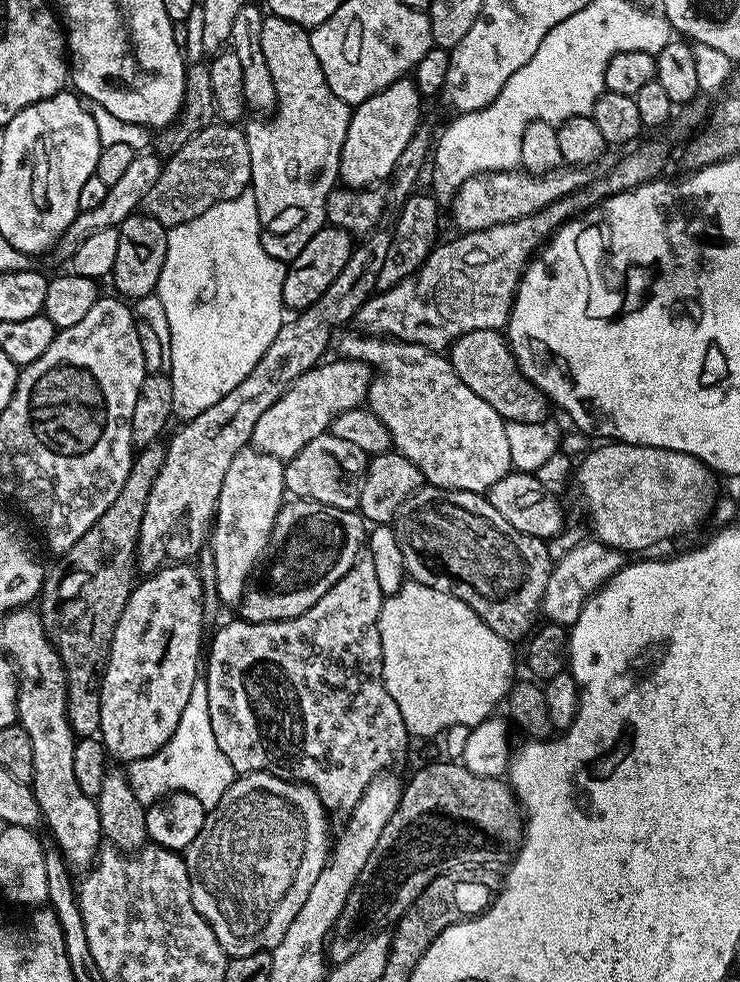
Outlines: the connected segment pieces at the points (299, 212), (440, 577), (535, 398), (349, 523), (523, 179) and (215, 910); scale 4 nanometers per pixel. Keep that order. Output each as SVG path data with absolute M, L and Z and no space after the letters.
M265 15L261 46L276 91L276 125L269 132L247 133L252 171L250 191L258 206L260 241L266 254L275 260L291 262L298 254L302 254L306 242L310 242L310 238L314 238L314 234L325 227L326 198L340 180L340 155L347 134L350 105L339 100L330 90L322 74L318 54L314 54L309 29L281 16Z
M421 487L420 491L413 494L400 507L400 512L394 521L394 527L396 537L398 538L398 546L402 550L402 562L404 563L405 573L415 583L422 586L430 586L434 590L442 590L446 594L450 594L454 598L466 602L470 606L470 610L474 610L474 614L478 614L482 618L482 622L486 622L486 626L490 626L490 630L497 632L503 640L516 642L519 636L525 635L524 637L527 637L533 631L533 629L531 630L532 623L535 622L536 616L538 620L542 612L544 595L546 594L546 582L552 573L554 556L548 553L548 548L544 545L547 543L541 537L527 536L518 530L514 530L514 526L510 526L510 522L506 522L506 518L502 518L502 514L498 514L498 510L494 510L494 506L490 506L487 495L478 492L459 492L458 490L450 490L449 488Z
M470 330L470 334L462 334L452 343L450 359L454 374L458 374L458 378L462 378L462 382L482 398L482 402L490 402L505 422L542 422L549 419L548 397L522 374L503 331Z
M323 506L311 510L313 512L301 522L300 529L289 534L280 556L273 560L268 554L260 557L244 587L244 597L238 605L239 619L261 624L294 618L310 610L310 606L314 606L314 602L318 602L318 598L322 598L322 594L326 594L326 590L330 590L330 586L334 586L334 582L356 563L366 532L366 521L359 511L347 512Z
M561 166L539 174L523 170L479 172L462 182L457 190L450 203L452 220L460 227L459 231L465 234L532 216L538 210L585 187L589 180L584 172L587 171L580 166Z
M250 772L237 775L236 780L230 786L230 790L226 790L226 794L222 794L222 802L218 802L218 806L211 808L205 815L204 825L198 834L198 838L194 838L194 842L183 853L183 858L188 867L190 894L194 906L198 910L198 914L202 914L202 918L208 923L210 930L214 930L214 938L218 938L218 942L227 956L233 958L252 956L259 952L271 953L272 949L278 946L278 942L282 942L282 938L286 938L286 930L290 930L290 922L294 922L298 910L302 910L302 902L306 902L314 882L318 882L318 874L322 874L322 870L328 864L330 855L328 819L330 819L329 813L320 800L320 796L311 786L291 780L283 780L281 776L275 776L269 772Z

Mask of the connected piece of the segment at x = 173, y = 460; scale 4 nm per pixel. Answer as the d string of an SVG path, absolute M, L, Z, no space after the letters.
M383 230L363 237L353 247L346 266L342 266L342 274L338 274L338 278L334 278L334 282L326 286L326 294L322 294L322 298L318 298L318 302L314 302L309 308L293 315L296 316L293 320L292 317L285 319L274 342L270 342L270 350L262 354L252 373L245 380L240 380L234 390L225 392L222 402L214 402L214 406L210 406L210 410L202 410L198 418L181 423L180 429L173 434L172 441L167 441L166 458L162 462L162 470L158 470L158 478L154 478L154 486L150 486L150 498L146 498L146 510L142 514L142 526L136 543L136 562L143 571L145 568L145 573L151 574L157 568L173 562L187 561L205 547L214 523L214 502L222 490L222 478L226 478L226 470L230 470L230 462L234 462L234 454L249 447L254 434L254 422L258 422L258 418L262 418L262 414L270 410L270 406L274 406L274 402L278 402L282 394L286 394L289 386L303 372L309 372L325 359L324 351L328 348L332 328L343 329L347 320L355 321L358 310L376 292L378 274L382 271L386 250L390 250L391 241L391 235Z

